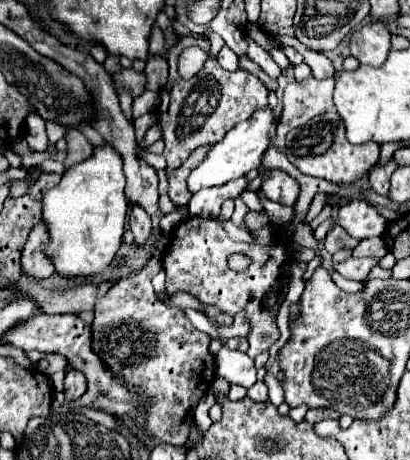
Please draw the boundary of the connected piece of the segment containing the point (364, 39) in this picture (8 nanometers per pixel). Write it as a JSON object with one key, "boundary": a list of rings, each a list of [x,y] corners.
{"boundary":[[[384,20],[364,24],[350,36],[350,52],[360,64],[378,66],[390,52],[390,36]]]}

